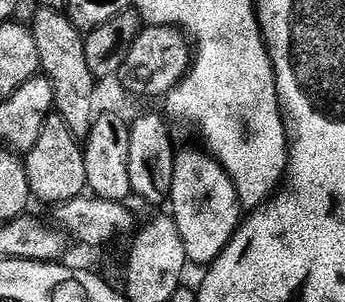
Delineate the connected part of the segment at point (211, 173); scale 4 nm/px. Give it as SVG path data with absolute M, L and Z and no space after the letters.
M180 150L174 160L174 180L170 197L170 217L175 220L178 236L182 236L182 248L186 252L189 263L197 262L200 268L207 267L220 255L222 248L230 244L234 232L242 221L242 207L236 186L232 183L228 171L212 157L211 153L199 154L196 150Z

